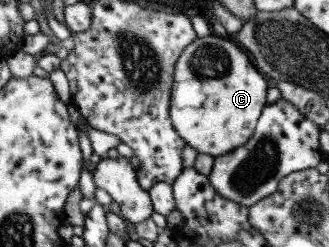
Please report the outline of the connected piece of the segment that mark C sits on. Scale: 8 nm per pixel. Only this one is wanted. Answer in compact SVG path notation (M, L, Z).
M213 34L196 38L176 60L173 79L169 115L174 130L183 137L187 145L199 153L218 157L248 143L266 105L268 81L250 63L248 53L242 51L240 45L230 38L225 39Z

